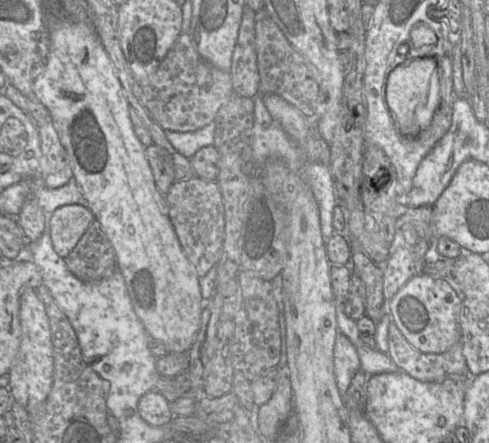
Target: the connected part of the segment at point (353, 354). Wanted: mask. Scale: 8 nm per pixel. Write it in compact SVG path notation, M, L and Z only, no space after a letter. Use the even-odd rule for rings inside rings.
M337 332L334 343L334 373L338 391L345 397L354 374L361 368L355 346L343 333Z

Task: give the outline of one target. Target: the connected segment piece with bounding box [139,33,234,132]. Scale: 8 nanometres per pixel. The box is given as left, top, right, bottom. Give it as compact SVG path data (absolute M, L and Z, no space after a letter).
M182 33L179 36L155 73L145 84L139 85L142 87L150 112L164 131L187 132L204 127L214 121L221 106L234 93L230 71L222 71L203 59L190 33Z

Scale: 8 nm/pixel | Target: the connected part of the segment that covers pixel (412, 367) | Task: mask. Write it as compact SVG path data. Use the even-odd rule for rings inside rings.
M391 321L388 327L388 355L392 359L392 361L397 365L397 367L410 375L411 377L423 381L423 382L443 382L446 379L452 379L452 380L471 380L472 377L468 373L467 365L465 358L463 356L463 348L461 341L458 341L455 343L449 350L443 353L439 354L432 354L432 353L422 353L415 348L413 348L409 342L405 339L403 334L400 332L398 327L396 326L394 321Z

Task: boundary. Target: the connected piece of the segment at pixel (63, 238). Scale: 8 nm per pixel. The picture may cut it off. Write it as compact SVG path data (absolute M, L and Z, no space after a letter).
M81 204L63 205L47 217L53 248L63 259L95 218L91 210Z

